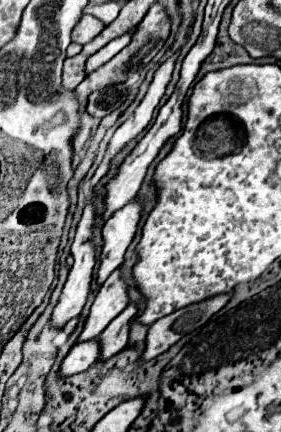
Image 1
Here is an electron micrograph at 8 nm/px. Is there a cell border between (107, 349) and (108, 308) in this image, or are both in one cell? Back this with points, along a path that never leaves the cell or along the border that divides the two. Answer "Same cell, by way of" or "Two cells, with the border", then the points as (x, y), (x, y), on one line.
Two cells, with the border (98, 339), (105, 331), (105, 328), (128, 305)

